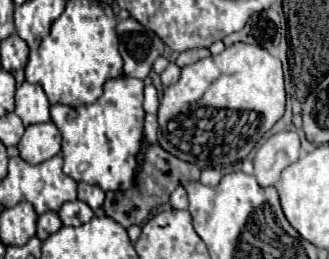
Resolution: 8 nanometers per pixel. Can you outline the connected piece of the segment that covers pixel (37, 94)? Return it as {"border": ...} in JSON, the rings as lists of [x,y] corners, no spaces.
{"border":[[[24,82],[16,90],[16,114],[22,118],[24,126],[50,120],[50,102],[42,86]]]}

